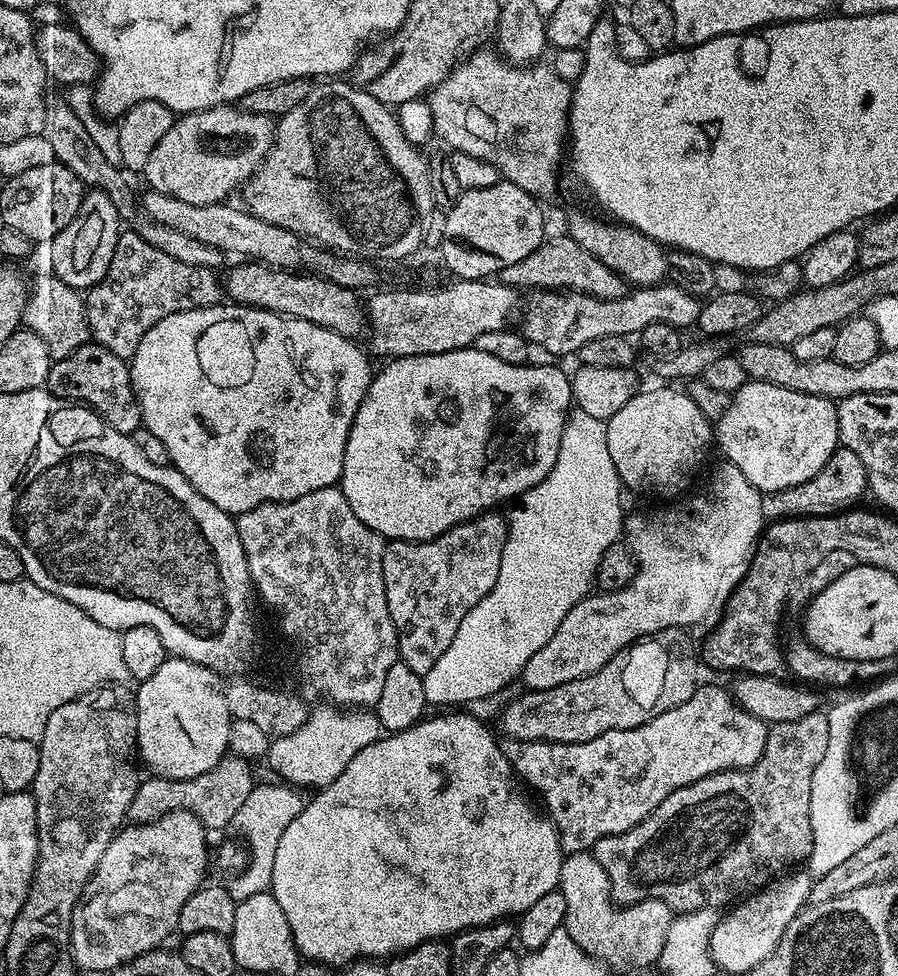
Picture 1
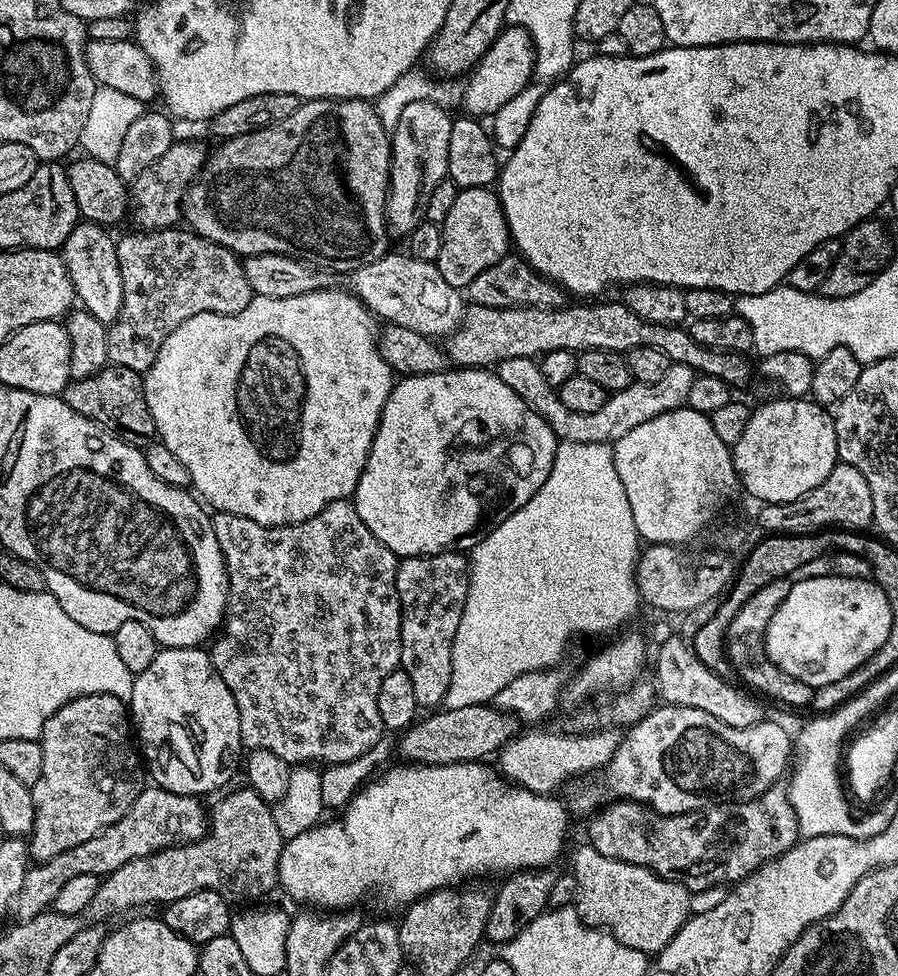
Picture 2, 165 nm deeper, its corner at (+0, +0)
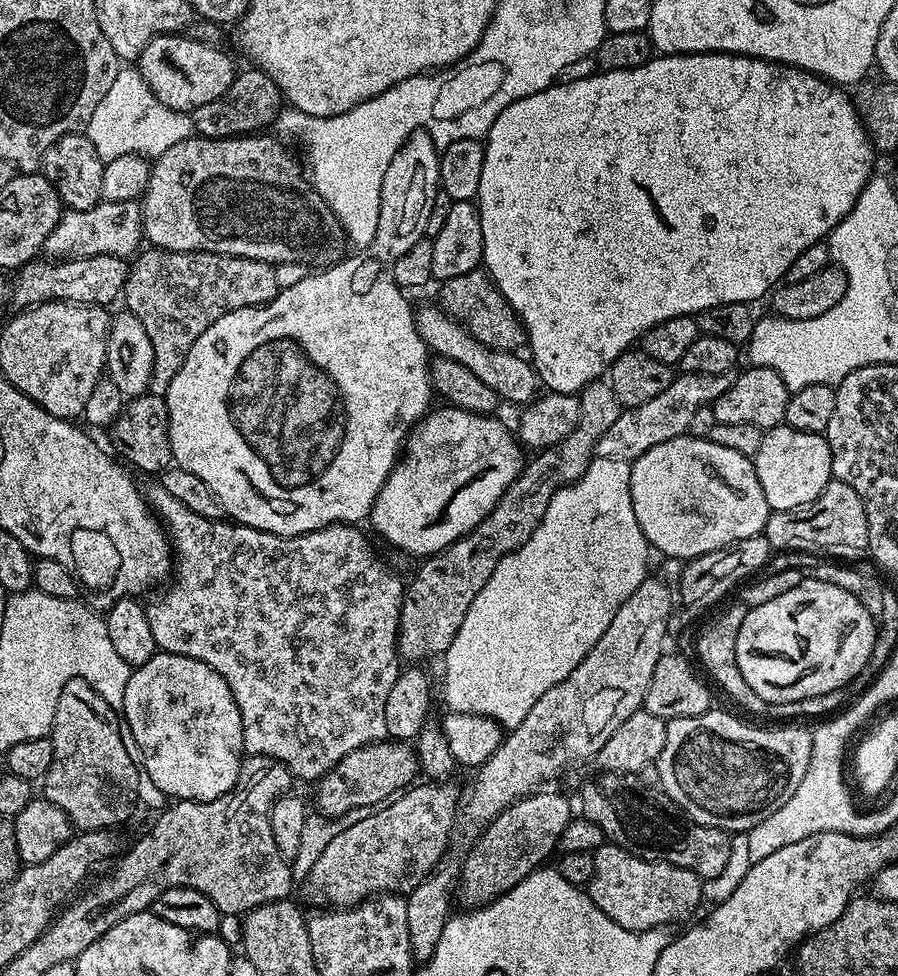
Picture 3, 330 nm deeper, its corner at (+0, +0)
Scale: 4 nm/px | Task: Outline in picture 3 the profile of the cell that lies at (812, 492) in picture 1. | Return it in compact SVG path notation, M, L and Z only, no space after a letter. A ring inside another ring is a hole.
M833 478L826 490L814 498L814 502L806 502L806 506L794 506L794 510L769 511L762 535L777 553L811 552L820 558L856 562L860 555L865 555L870 530L866 522L866 506L862 506L858 490Z

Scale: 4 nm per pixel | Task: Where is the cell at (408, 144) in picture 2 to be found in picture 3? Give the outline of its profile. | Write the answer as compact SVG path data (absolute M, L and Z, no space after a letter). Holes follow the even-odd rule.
M417 130L409 136L404 145L394 154L386 174L382 178L380 204L376 207L378 226L374 238L367 246L361 247L357 256L349 255L337 264L306 274L294 286L282 288L268 304L258 308L239 308L230 314L222 314L218 322L206 326L202 334L190 346L186 362L170 378L170 386L163 397L168 407L168 433L172 459L190 474L195 474L210 486L210 490L224 507L225 513L235 523L245 524L270 534L279 536L301 536L307 532L316 532L331 524L355 524L367 521L372 515L372 507L392 472L402 449L413 428L428 415L433 407L432 374L430 371L430 351L416 329L414 308L404 304L405 293L394 282L394 262L414 246L414 242L425 239L429 231L430 210L440 188L440 152L438 145L427 131Z

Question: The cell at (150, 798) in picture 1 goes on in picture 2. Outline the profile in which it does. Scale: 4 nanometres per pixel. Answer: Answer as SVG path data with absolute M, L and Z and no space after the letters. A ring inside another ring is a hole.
M146 786L134 798L130 810L118 818L110 826L103 828L96 836L86 838L86 842L78 842L70 850L62 850L62 854L54 854L54 858L33 863L22 882L22 890L18 890L14 901L14 916L17 921L32 920L40 912L49 911L52 904L60 896L60 891L71 880L79 876L96 876L103 878L114 870L118 870L126 862L134 858L149 856L163 848L172 848L175 844L189 844L201 840L210 827L206 808L203 808L201 797L174 794L165 788Z

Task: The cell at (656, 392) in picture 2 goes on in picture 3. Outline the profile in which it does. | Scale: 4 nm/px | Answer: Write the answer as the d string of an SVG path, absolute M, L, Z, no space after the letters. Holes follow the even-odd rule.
M697 372L677 375L670 382L670 386L662 390L662 394L650 398L650 402L642 402L642 406L637 408L623 409L618 422L614 422L614 426L610 426L610 430L606 430L606 434L602 434L602 438L596 443L595 455L631 462L646 454L646 450L650 450L652 446L658 446L658 442L670 442L670 438L685 435L694 414L726 394L726 390L730 390L732 385L732 378L732 372L723 372L717 376Z

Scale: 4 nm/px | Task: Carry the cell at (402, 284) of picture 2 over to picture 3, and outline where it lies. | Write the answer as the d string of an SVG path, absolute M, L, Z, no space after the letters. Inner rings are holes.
M439 305L418 308L415 318L419 336L431 353L436 356L454 358L456 362L461 362L462 366L469 367L503 401L506 399L522 406L531 403L536 398L540 388L539 377L531 363L525 357L524 359L520 357L519 353L494 351L493 348L486 347Z

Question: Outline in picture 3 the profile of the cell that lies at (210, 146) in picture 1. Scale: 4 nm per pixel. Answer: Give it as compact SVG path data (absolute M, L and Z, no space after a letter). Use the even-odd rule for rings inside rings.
M101 199L100 203L90 210L65 211L58 226L50 230L50 238L46 238L42 252L52 260L77 260L98 254L128 258L141 247L143 240L144 214L140 200L114 202Z

